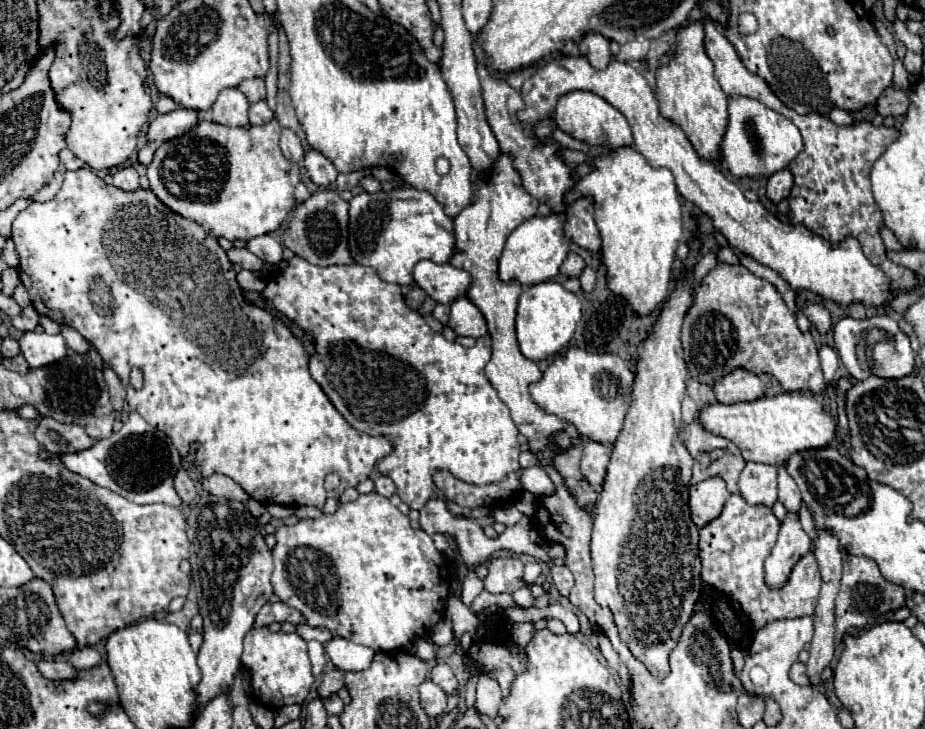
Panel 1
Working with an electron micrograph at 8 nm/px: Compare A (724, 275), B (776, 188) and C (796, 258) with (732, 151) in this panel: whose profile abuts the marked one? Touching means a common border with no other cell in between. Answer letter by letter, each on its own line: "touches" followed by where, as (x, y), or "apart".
A: apart
B: touches (779, 170)
C: touches (721, 165)

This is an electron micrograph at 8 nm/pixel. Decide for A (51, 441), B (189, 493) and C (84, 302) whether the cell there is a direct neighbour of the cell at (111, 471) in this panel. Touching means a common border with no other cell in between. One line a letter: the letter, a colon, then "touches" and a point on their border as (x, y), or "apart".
A: touches (80, 450)
B: touches (176, 490)
C: touches (157, 430)

